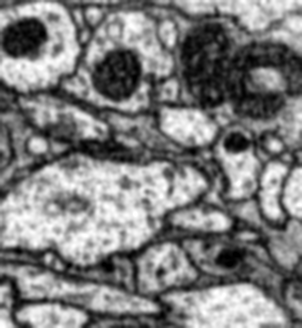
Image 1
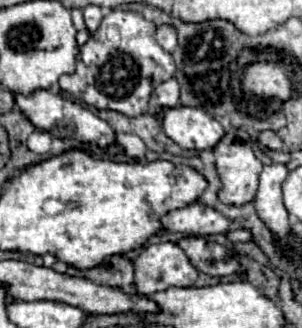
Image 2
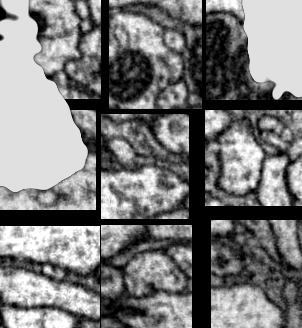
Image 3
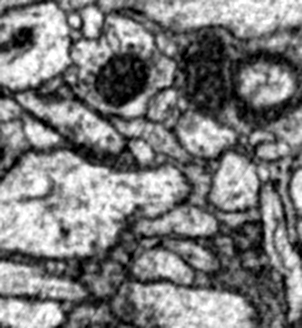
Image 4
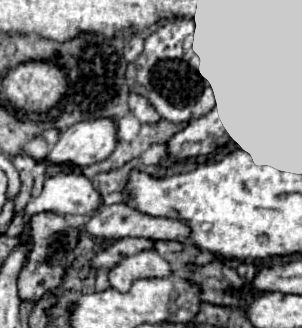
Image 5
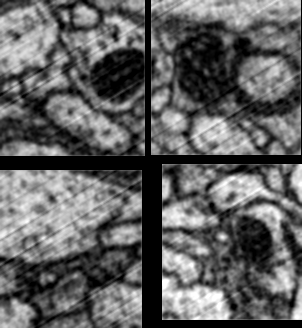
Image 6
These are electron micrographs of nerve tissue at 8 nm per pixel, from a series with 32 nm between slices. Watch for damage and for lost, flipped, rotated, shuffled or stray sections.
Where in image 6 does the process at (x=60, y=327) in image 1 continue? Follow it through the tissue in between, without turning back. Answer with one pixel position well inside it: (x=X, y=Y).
(x=16, y=316)

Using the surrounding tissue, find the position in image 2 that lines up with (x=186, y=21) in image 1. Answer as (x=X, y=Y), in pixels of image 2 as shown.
(x=186, y=21)

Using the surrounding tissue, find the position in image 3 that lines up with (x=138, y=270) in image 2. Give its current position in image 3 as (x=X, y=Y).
(x=128, y=276)

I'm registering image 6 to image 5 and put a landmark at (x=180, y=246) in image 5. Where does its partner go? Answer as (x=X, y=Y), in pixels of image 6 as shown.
(x=112, y=252)

